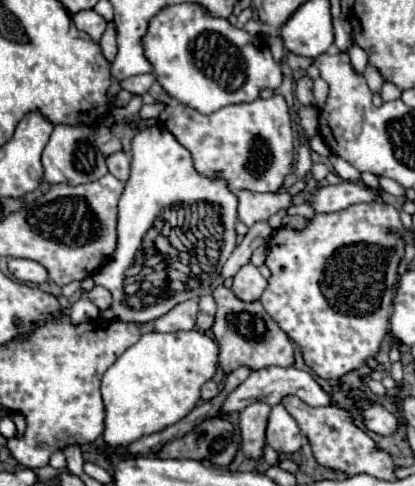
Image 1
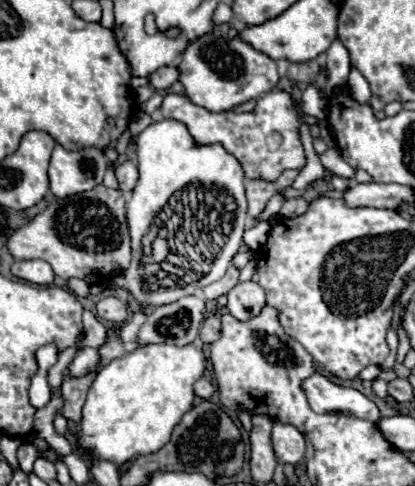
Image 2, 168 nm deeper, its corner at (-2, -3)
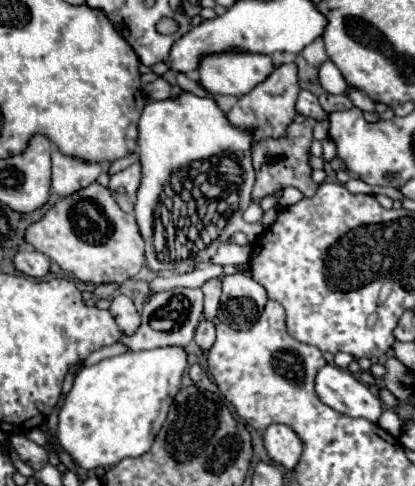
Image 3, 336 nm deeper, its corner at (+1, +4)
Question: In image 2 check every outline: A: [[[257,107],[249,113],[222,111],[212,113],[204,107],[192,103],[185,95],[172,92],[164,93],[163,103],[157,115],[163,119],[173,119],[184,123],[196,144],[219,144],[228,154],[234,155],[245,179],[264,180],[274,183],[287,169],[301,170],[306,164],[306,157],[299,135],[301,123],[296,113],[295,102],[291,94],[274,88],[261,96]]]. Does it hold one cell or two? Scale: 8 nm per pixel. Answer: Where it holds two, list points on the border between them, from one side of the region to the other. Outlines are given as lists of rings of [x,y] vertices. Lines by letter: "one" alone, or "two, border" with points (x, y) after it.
A: one

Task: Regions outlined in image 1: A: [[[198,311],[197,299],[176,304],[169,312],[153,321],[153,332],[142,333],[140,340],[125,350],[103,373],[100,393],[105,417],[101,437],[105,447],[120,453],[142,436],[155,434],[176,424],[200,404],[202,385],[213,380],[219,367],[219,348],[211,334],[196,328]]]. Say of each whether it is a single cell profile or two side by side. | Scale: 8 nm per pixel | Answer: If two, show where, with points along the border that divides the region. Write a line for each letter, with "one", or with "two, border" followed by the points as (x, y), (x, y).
A: two, border (195, 328), (189, 330), (179, 329), (171, 332), (153, 331)

